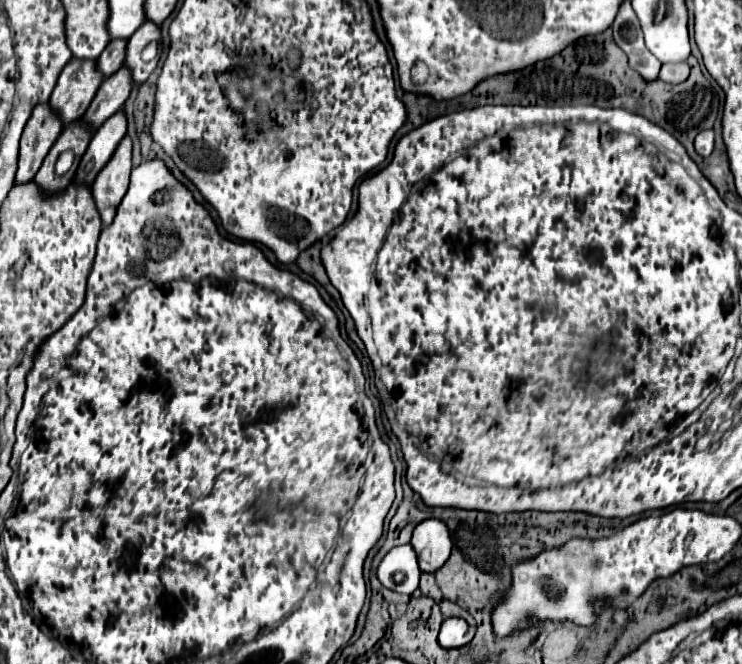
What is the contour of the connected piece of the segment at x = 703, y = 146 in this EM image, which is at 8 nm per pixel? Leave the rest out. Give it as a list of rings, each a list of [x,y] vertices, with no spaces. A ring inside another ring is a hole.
[[[708,129],[708,131],[698,133],[698,137],[696,137],[696,141],[694,141],[694,147],[696,147],[696,153],[698,153],[698,155],[708,157],[708,155],[714,151],[714,131]]]

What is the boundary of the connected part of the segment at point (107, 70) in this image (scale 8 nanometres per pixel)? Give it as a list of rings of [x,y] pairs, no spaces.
[[[110,41],[110,45],[104,49],[104,53],[96,61],[96,69],[104,75],[110,77],[122,67],[122,57],[124,57],[126,41]]]

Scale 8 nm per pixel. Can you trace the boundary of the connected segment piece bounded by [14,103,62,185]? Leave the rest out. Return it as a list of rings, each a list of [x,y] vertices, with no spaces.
[[[48,103],[38,105],[28,119],[22,139],[20,139],[20,157],[18,157],[18,171],[16,171],[16,185],[28,183],[34,179],[36,171],[40,169],[46,153],[54,145],[62,131],[62,125],[54,121]]]

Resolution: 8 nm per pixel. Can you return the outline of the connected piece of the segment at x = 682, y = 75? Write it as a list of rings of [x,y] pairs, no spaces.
[[[666,63],[666,65],[662,65],[658,77],[660,77],[662,81],[674,85],[674,83],[682,83],[682,81],[686,81],[688,73],[690,73],[688,63]]]

